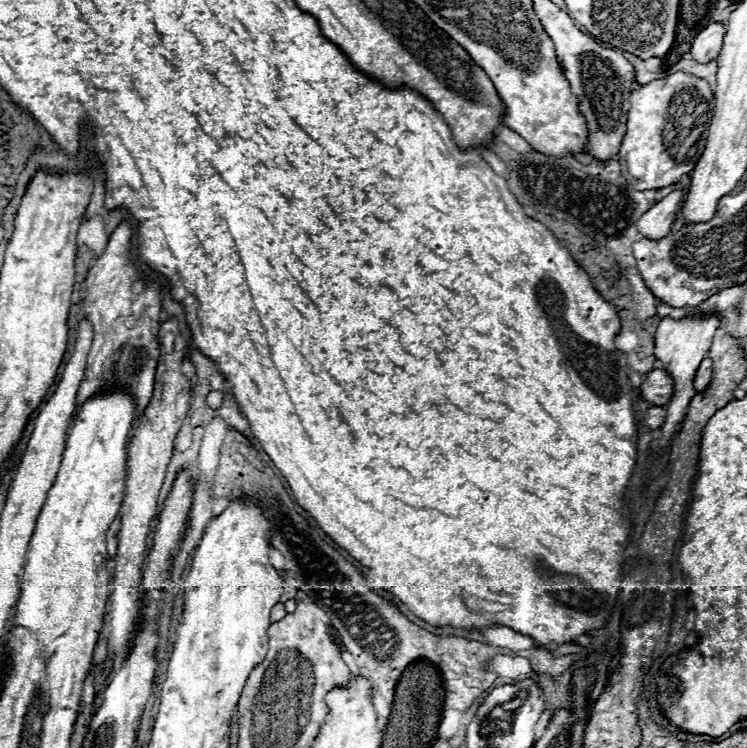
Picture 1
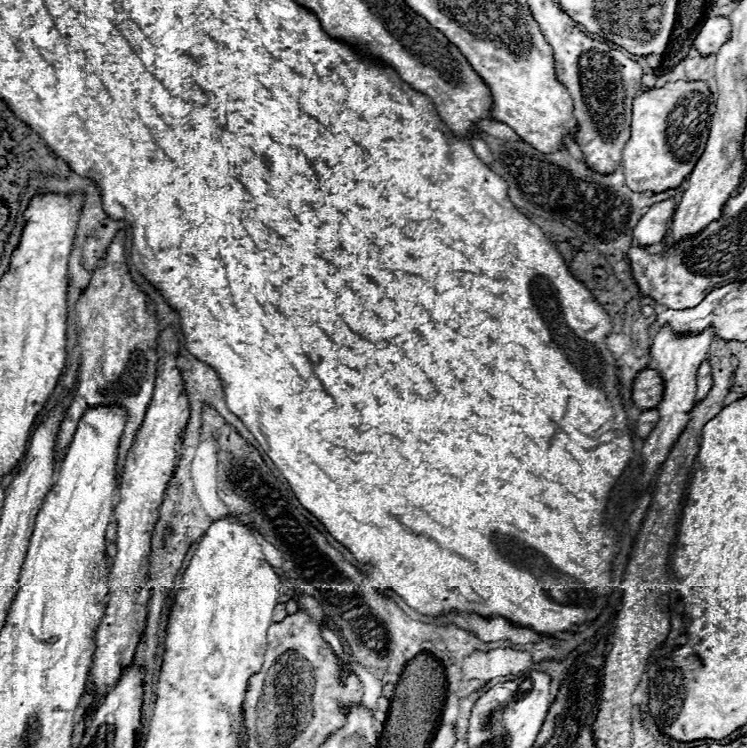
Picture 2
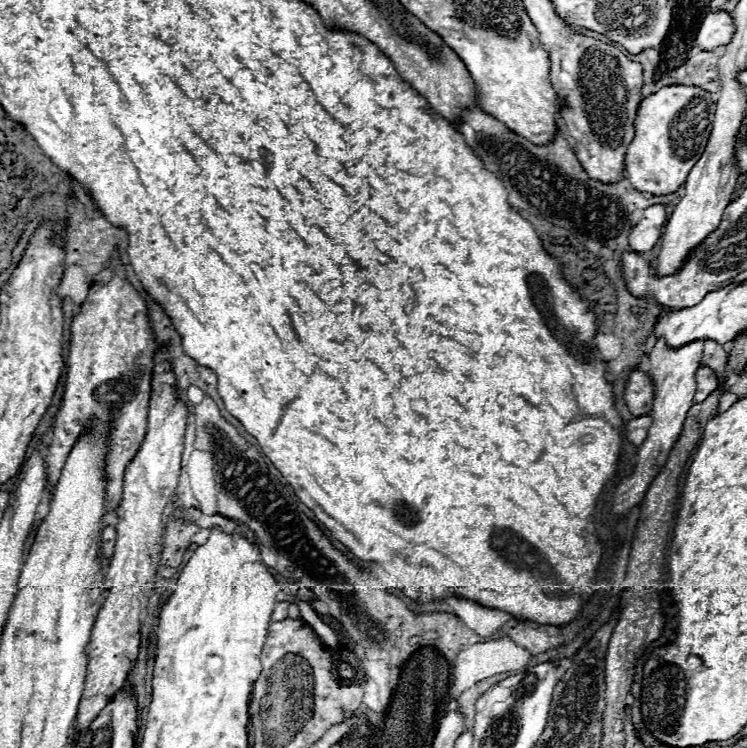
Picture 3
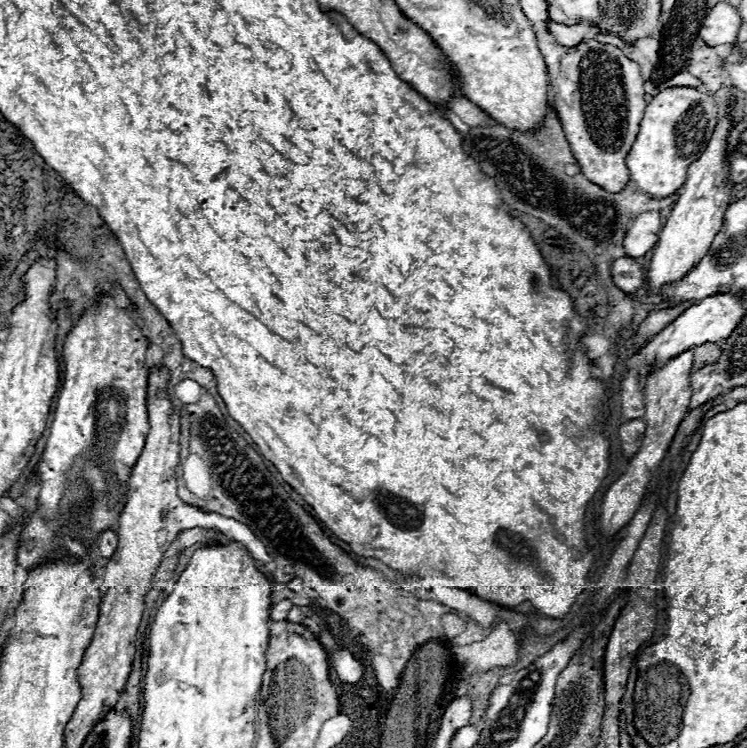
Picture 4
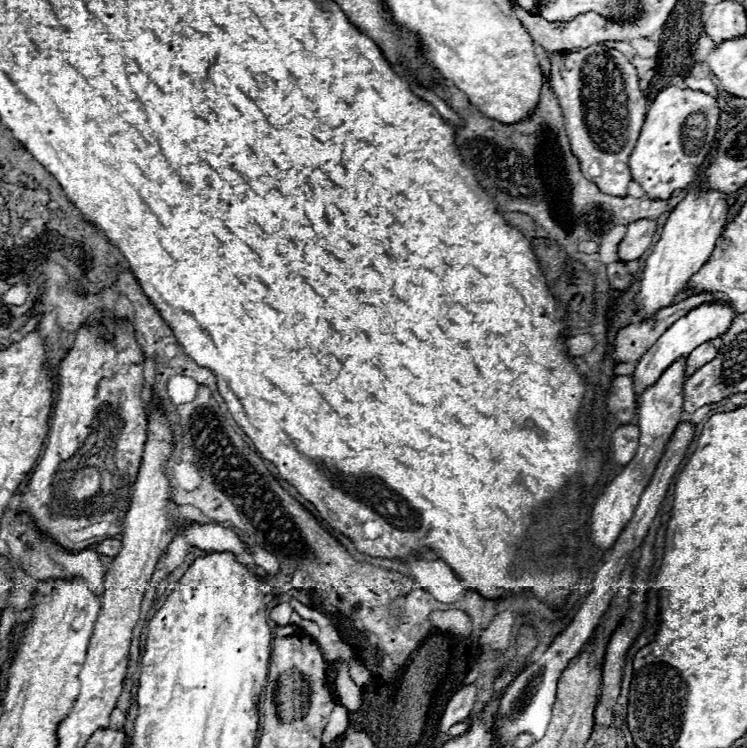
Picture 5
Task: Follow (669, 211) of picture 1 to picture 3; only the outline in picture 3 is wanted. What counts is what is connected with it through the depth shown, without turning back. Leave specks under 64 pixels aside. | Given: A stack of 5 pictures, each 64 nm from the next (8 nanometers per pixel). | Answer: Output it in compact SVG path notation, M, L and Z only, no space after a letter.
M658 204L658 206L646 208L640 222L628 234L628 250L638 254L652 250L662 236L664 224L666 224L666 206Z

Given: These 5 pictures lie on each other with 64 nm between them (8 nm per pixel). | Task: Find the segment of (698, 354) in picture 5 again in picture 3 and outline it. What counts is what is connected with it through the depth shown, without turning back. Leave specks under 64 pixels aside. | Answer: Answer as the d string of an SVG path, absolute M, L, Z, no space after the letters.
M706 340L700 366L710 366L710 368L714 368L714 372L722 374L726 368L726 356L728 354L726 354L722 344L716 344L714 340Z

